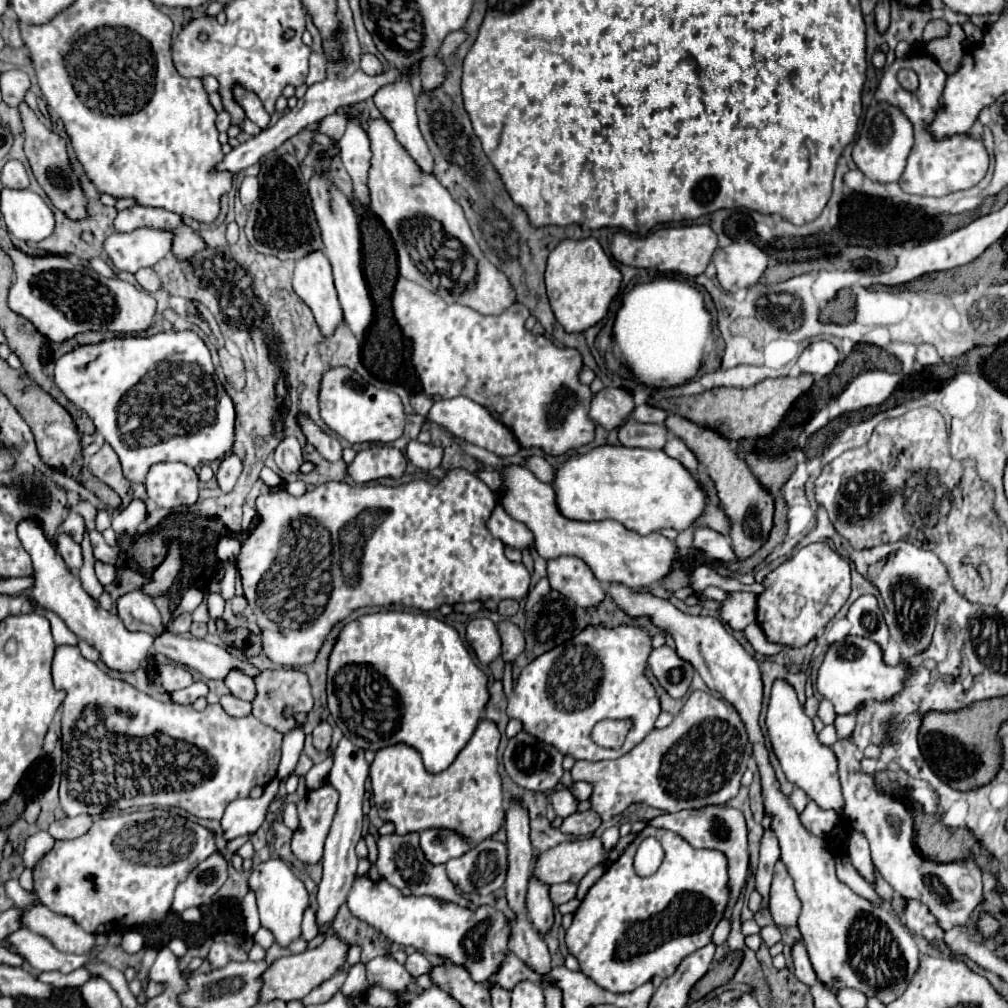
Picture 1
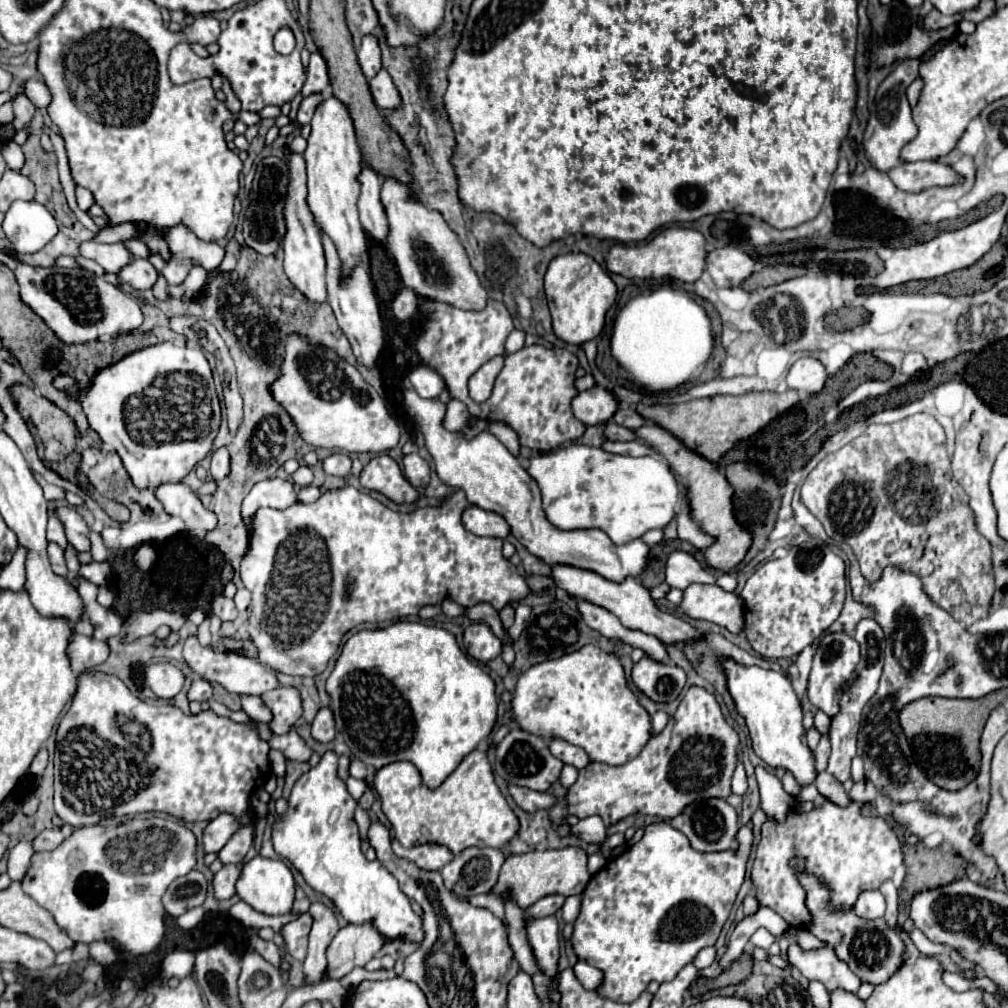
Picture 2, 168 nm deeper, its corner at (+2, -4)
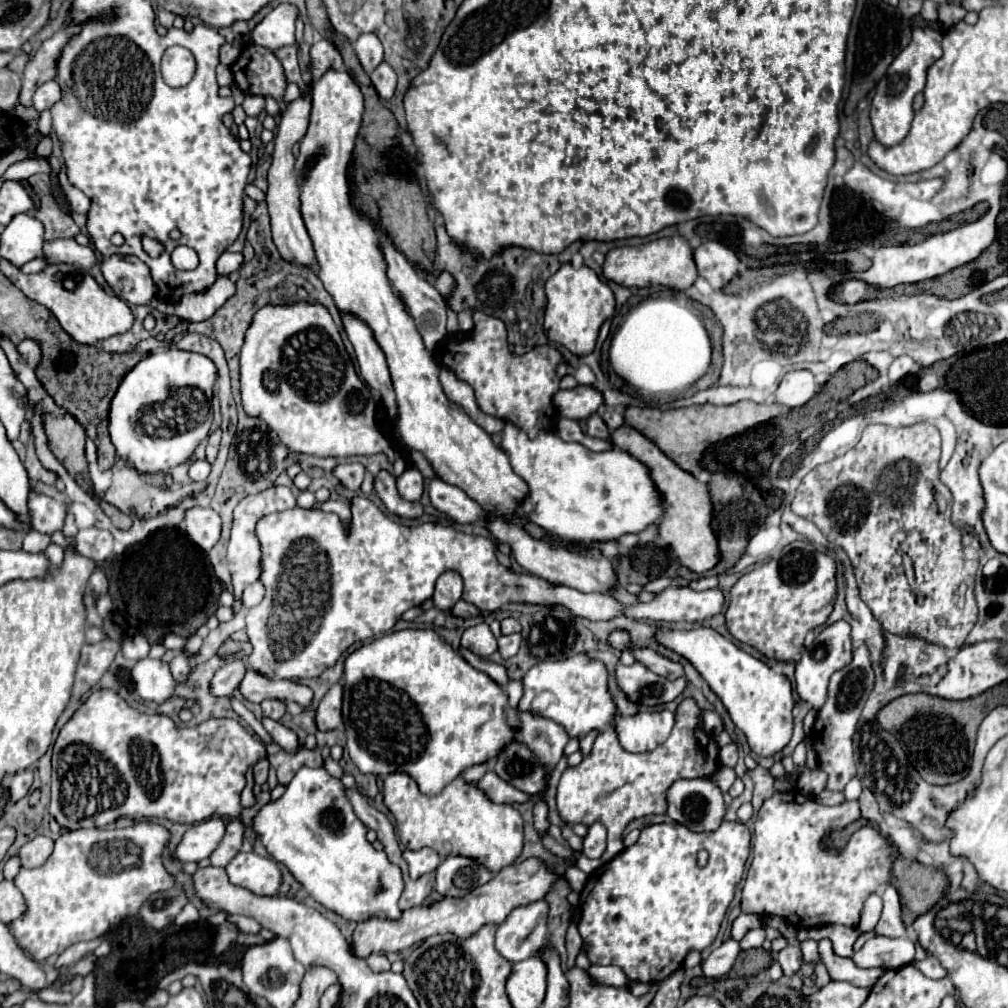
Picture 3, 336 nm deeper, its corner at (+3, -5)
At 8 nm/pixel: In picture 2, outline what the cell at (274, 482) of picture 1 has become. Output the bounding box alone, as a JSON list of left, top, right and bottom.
[241,478,297,528]

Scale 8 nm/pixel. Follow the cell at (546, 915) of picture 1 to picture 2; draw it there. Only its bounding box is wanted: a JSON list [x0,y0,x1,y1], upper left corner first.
[527,916,559,1002]

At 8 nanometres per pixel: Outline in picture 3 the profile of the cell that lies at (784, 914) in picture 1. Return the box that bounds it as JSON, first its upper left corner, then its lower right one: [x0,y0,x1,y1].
[742,789,892,929]

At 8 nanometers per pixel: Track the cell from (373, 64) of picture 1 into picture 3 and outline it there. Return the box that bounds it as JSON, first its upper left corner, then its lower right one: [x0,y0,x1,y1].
[354,33,382,73]

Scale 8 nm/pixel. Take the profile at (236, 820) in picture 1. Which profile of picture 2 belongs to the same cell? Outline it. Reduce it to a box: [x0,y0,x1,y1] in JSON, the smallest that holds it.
[203,814,241,852]

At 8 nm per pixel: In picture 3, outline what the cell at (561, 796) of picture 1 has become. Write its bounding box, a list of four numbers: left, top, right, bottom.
[476,769,528,803]

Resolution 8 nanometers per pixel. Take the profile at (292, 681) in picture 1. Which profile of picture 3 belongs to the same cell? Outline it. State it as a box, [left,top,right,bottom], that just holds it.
[262,699,286,721]

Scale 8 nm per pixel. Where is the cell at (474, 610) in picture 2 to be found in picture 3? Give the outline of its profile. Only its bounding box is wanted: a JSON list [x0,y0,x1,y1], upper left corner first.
[448,601,480,619]

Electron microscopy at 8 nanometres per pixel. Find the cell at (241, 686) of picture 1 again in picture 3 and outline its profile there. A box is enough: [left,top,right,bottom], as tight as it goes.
[262,719,300,753]

